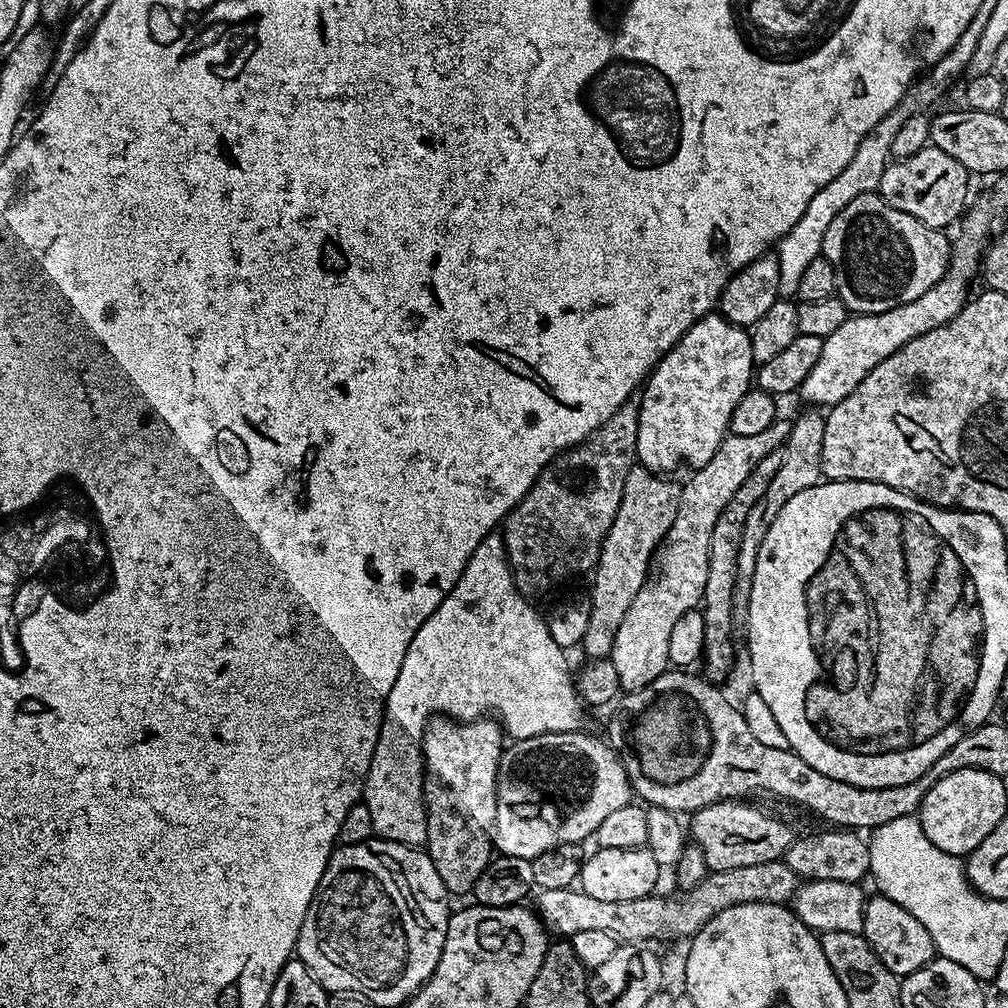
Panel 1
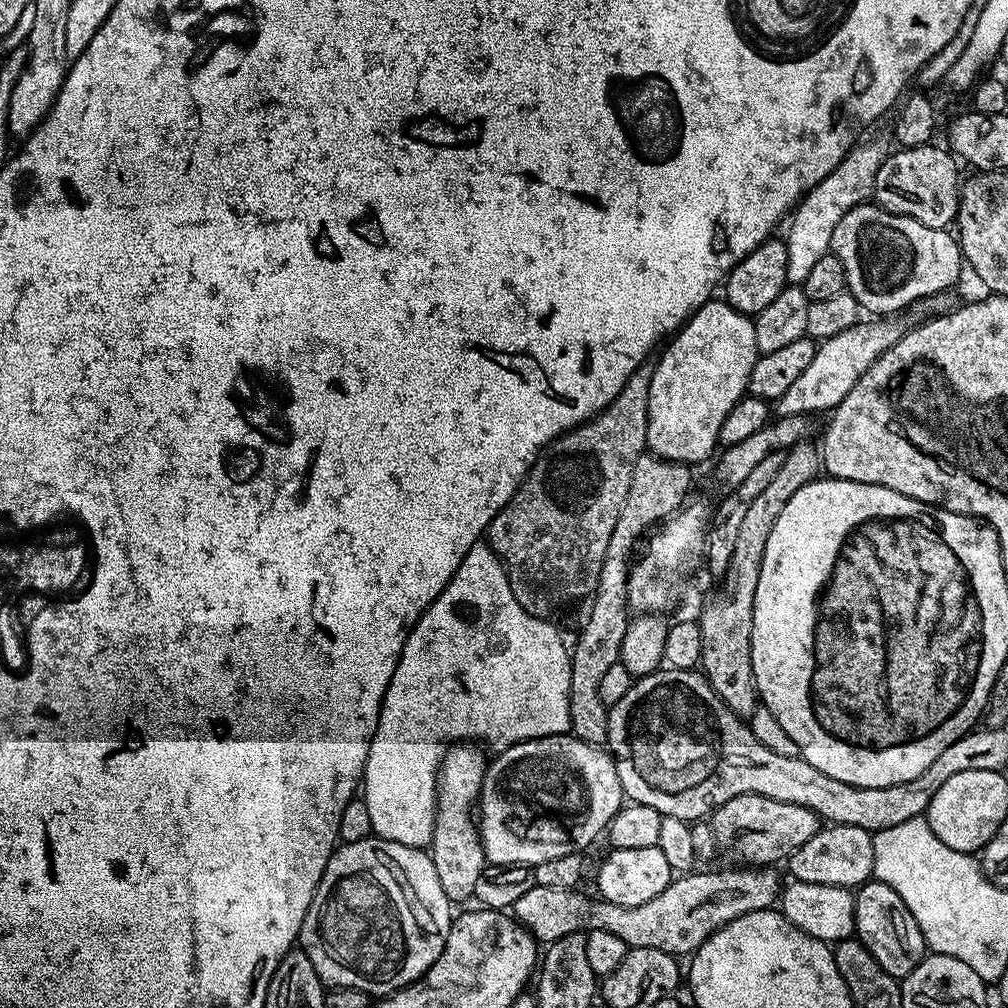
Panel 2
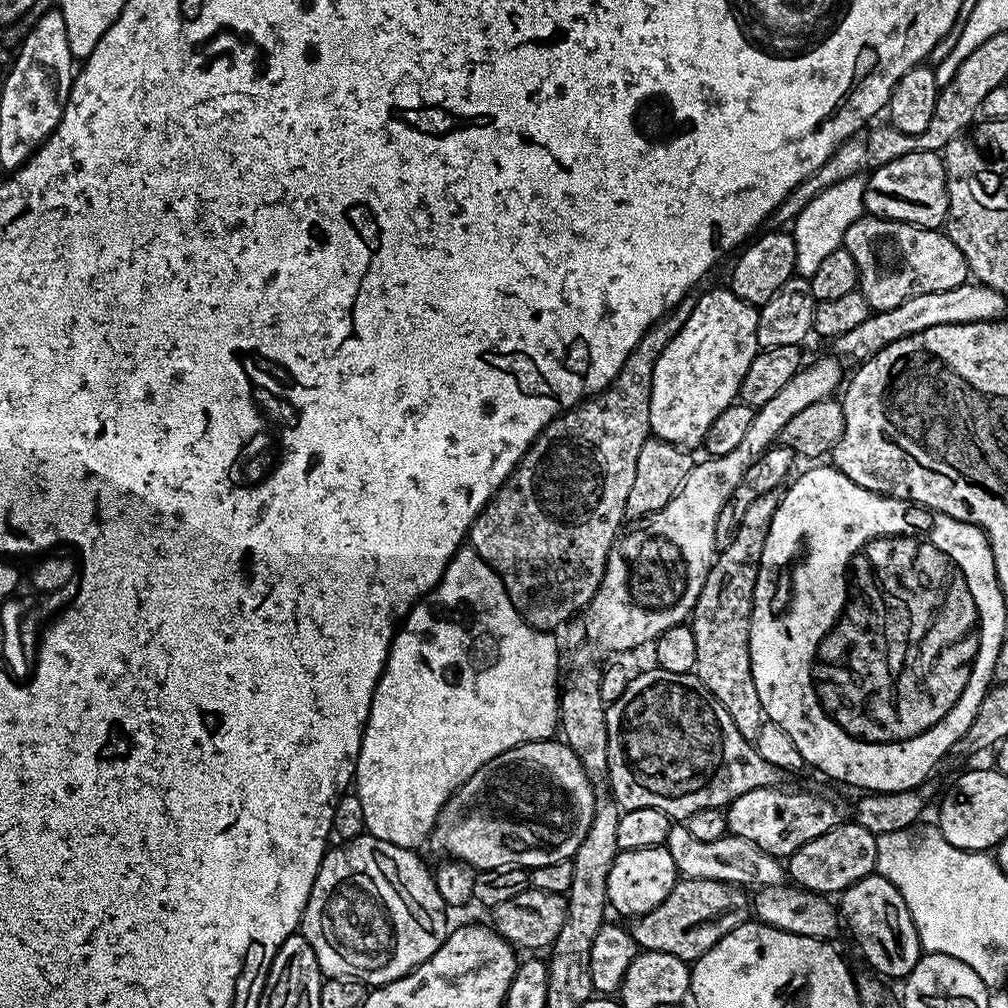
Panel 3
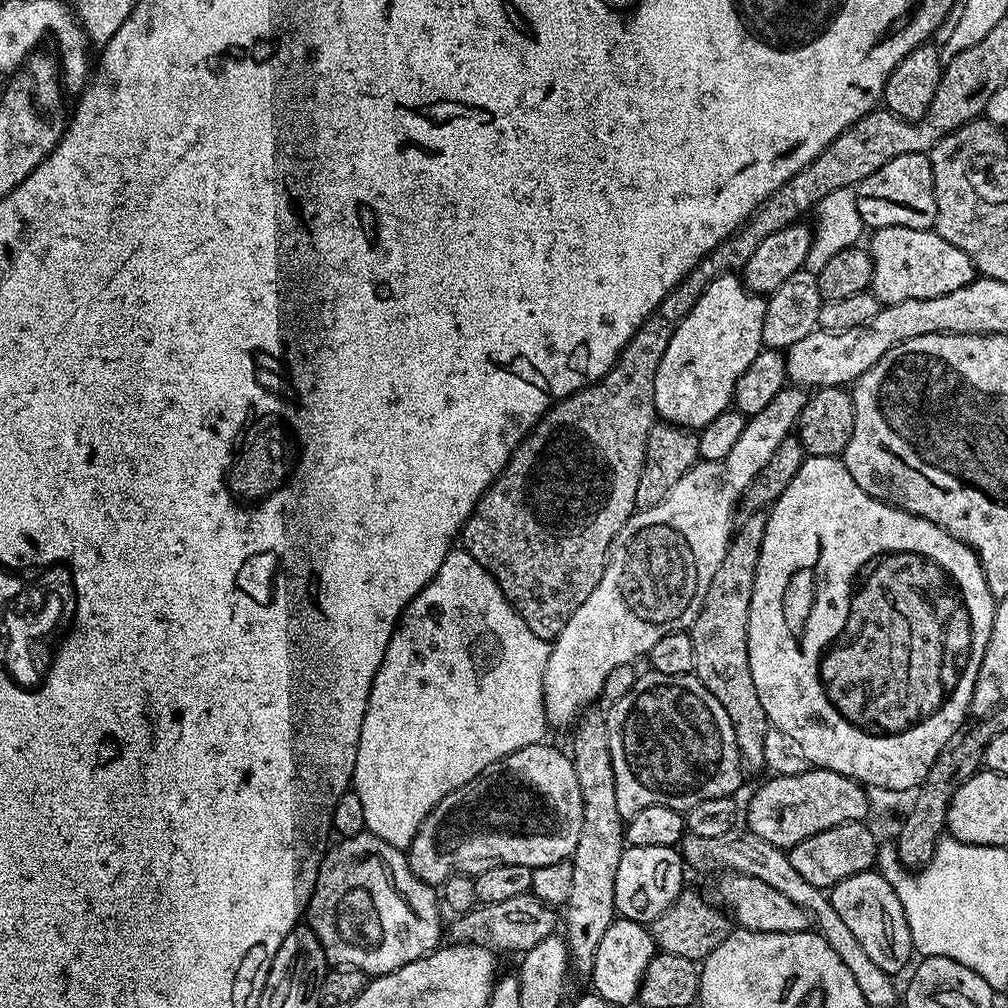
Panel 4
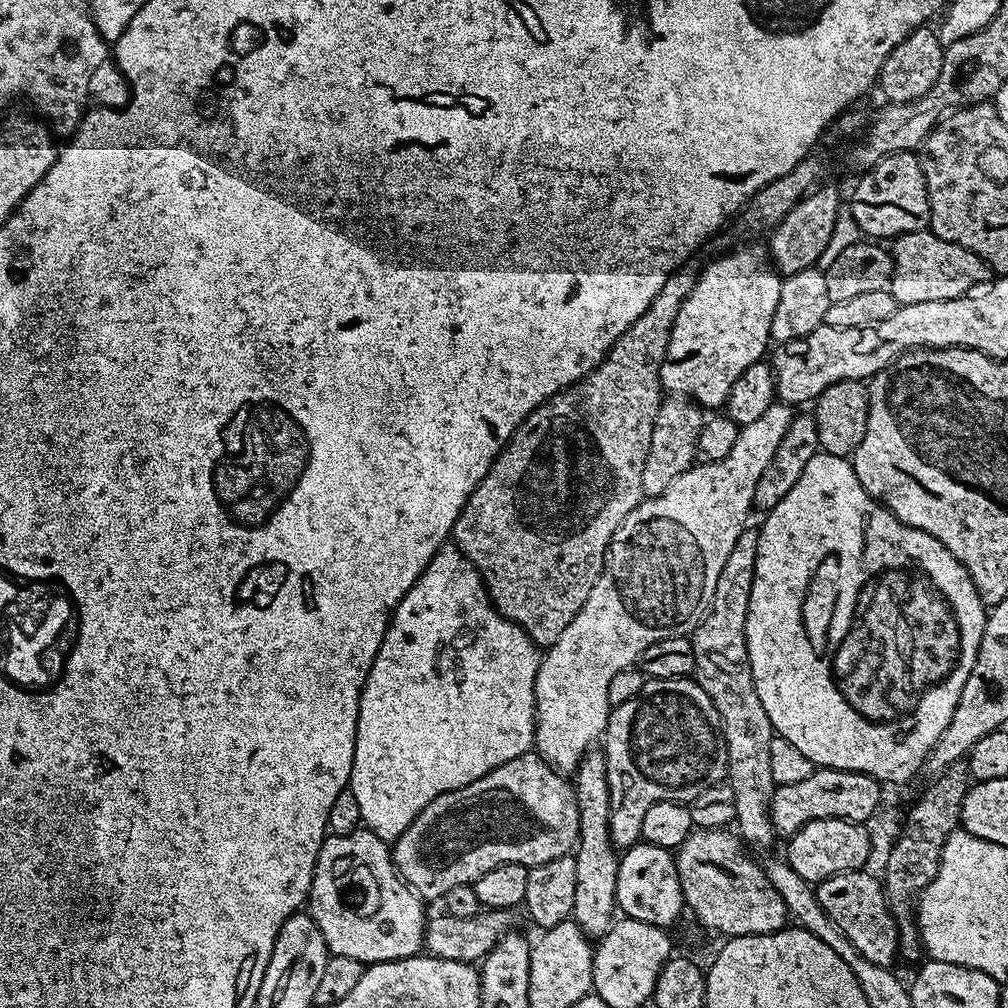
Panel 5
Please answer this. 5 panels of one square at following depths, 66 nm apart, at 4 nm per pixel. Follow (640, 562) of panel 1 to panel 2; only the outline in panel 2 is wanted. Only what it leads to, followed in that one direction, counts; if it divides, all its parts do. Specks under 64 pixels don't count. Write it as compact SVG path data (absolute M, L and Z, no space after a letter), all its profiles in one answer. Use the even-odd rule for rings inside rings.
M651 454L640 456L638 462L634 462L630 494L626 494L626 506L622 506L622 514L618 514L618 526L614 526L614 534L610 534L610 546L606 546L602 574L591 601L592 613L576 640L576 648L574 644L570 652L570 732L587 744L600 746L608 739L609 705L598 698L598 682L602 680L606 670L610 670L610 666L620 663L620 647L630 623L628 569L634 559L632 547L635 546L636 539L638 544L645 533L663 525L668 517L675 516L684 507L689 499L688 491L692 488L692 472L693 469L687 464L676 464L672 460L664 460L661 456Z

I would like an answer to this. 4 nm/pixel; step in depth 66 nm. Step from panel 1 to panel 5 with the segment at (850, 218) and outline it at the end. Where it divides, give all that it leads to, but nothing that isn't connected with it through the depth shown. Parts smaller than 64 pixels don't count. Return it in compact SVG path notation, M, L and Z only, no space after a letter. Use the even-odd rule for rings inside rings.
M930 230L911 232L891 241L892 278L890 291L897 305L914 302L942 302L965 296L976 284L986 284L990 279L988 263L978 254L938 238Z

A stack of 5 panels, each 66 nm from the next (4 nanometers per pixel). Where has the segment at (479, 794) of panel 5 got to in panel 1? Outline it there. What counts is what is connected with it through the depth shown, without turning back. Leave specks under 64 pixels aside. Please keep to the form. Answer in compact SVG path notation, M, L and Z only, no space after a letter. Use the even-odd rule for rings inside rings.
M587 731L579 732L551 732L550 734L538 734L534 738L526 738L509 743L505 747L502 758L500 759L500 769L496 779L496 825L492 831L494 837L494 848L499 855L513 856L514 858L526 858L531 860L538 854L546 854L546 850L554 850L554 846L563 844L580 844L584 839L595 837L598 825L605 820L613 810L619 810L621 806L633 803L634 793L632 783L628 781L628 775L624 769L619 755L611 744L600 740L596 736L587 736Z

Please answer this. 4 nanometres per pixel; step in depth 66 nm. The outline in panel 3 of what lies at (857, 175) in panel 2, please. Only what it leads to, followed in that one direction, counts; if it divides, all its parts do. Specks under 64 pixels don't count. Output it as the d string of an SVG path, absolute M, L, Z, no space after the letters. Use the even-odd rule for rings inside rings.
M863 175L851 176L828 187L818 197L806 204L805 210L793 221L791 227L795 242L795 273L810 280L823 259L843 245L846 230L865 215L864 198L867 179Z

